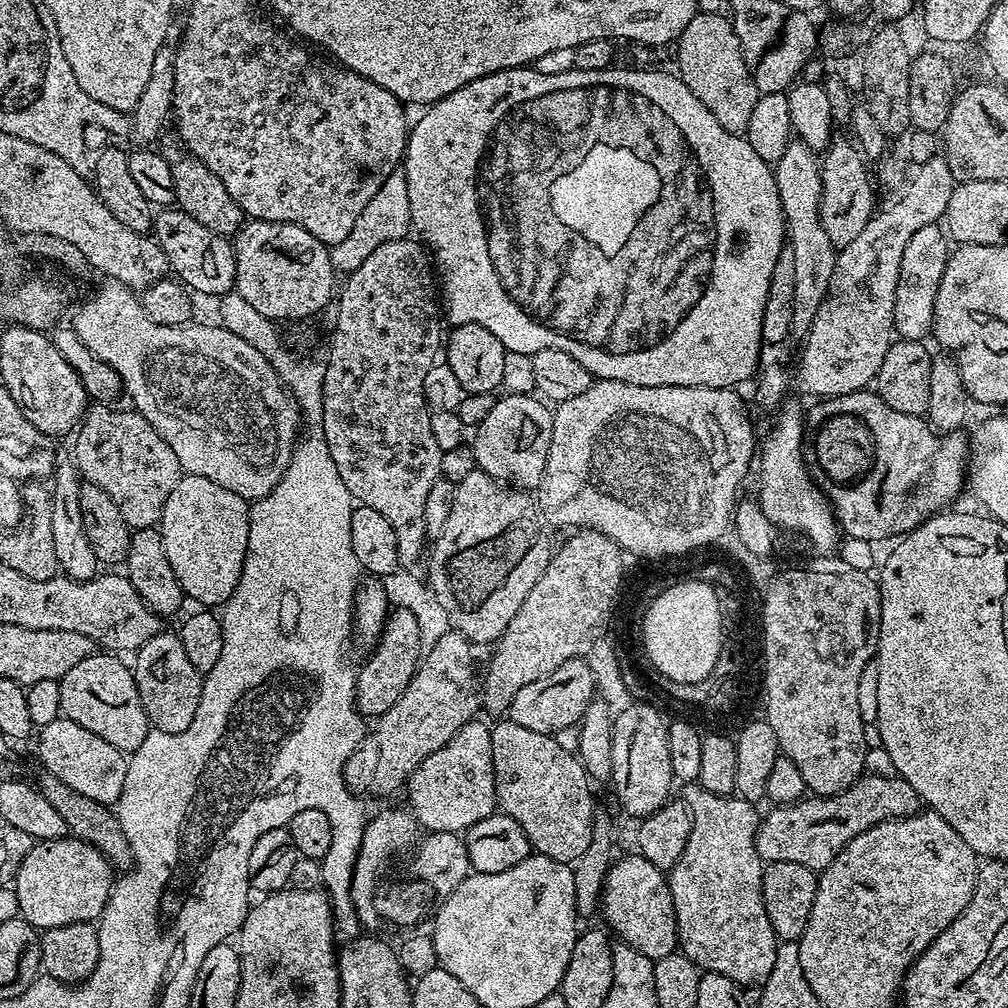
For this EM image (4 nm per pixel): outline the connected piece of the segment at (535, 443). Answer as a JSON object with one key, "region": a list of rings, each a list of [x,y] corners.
{"region":[[[532,394],[501,395],[497,399],[495,406],[490,410],[490,414],[486,414],[486,418],[481,424],[475,425],[474,432],[476,432],[476,437],[470,440],[477,469],[499,480],[500,483],[513,488],[519,488],[521,490],[539,489],[540,479],[548,465],[552,429],[554,427],[553,409],[551,412],[547,407],[552,409],[543,399],[537,398]]]}

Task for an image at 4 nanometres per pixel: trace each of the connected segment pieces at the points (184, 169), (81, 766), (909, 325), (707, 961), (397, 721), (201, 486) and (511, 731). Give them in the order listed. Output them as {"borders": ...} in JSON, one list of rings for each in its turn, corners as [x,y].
{"borders":[[[[175,135],[167,136],[163,137],[158,150],[164,155],[166,162],[170,162],[170,170],[174,174],[176,204],[186,214],[190,214],[190,218],[198,218],[198,222],[202,222],[206,230],[214,230],[219,236],[231,237],[239,233],[246,223],[246,217],[240,203],[230,198],[230,190],[222,186],[222,178],[218,178],[218,174],[214,174],[214,170],[210,170],[206,162],[194,158],[194,154],[190,154]]],[[[63,718],[43,725],[40,732],[40,760],[42,768],[66,782],[71,790],[86,795],[98,803],[115,805],[119,800],[124,783],[128,762],[125,753],[119,752],[110,742],[102,742],[98,734],[90,734],[78,722]]],[[[939,223],[924,226],[910,236],[910,242],[902,253],[901,269],[898,271],[897,296],[894,298],[893,326],[897,337],[905,340],[923,341],[924,335],[934,328],[934,302],[938,294],[938,286],[942,282],[942,274],[946,270],[946,262],[950,251],[950,240],[945,229]]],[[[698,782],[683,785],[682,791],[683,803],[688,805],[688,813],[692,815],[692,829],[686,850],[682,850],[682,858],[672,867],[668,876],[679,951],[704,972],[722,974],[741,986],[762,986],[774,967],[778,941],[770,926],[770,918],[766,918],[766,906],[762,898],[764,864],[756,849],[756,830],[761,822],[761,817],[756,816],[757,805],[735,795],[710,794],[710,790]]],[[[448,630],[445,636],[440,636],[432,644],[432,649],[423,653],[420,667],[417,668],[412,681],[406,686],[402,698],[386,710],[378,718],[376,729],[365,731],[364,739],[360,741],[359,746],[352,752],[352,757],[348,759],[346,769],[346,783],[351,792],[355,792],[357,797],[364,796],[388,796],[391,792],[396,792],[405,787],[408,783],[408,777],[418,765],[430,754],[443,750],[446,742],[462,730],[464,724],[473,719],[472,716],[482,708],[482,696],[478,691],[478,684],[472,681],[472,651],[473,645],[460,632]]],[[[181,475],[174,490],[170,490],[158,527],[166,558],[170,558],[170,567],[178,574],[189,601],[197,600],[200,606],[220,606],[232,596],[246,558],[249,507],[249,501],[234,494],[234,490],[201,476]]],[[[511,718],[501,719],[491,725],[492,753],[494,754],[494,778],[496,779],[496,802],[503,815],[514,818],[532,843],[533,849],[546,858],[571,865],[582,857],[591,838],[594,803],[588,773],[575,755],[558,746],[554,736],[534,734],[526,726],[518,726]]]]}

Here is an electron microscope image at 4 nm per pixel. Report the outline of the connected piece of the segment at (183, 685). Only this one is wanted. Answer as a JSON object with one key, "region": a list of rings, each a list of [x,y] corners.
{"region":[[[174,632],[155,635],[135,653],[134,660],[133,676],[149,725],[157,733],[167,736],[188,729],[190,723],[194,722],[198,704],[201,702],[203,675],[191,665],[179,635]]]}

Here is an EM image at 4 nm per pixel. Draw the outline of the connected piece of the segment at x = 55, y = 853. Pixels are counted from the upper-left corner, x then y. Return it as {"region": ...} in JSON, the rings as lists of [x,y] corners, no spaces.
{"region":[[[65,838],[33,843],[30,854],[22,858],[14,887],[20,916],[33,928],[43,930],[66,926],[70,922],[99,921],[108,904],[113,883],[114,868],[107,856],[84,840]]]}

